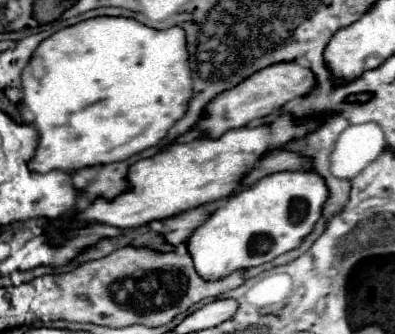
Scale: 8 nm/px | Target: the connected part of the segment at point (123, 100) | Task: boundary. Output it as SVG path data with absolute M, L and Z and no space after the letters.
M94 17L64 27L44 39L22 71L24 105L34 115L40 133L36 157L30 169L48 173L52 169L78 171L92 165L126 161L128 157L158 145L168 129L184 117L192 95L188 49L182 27L152 29L128 17Z

